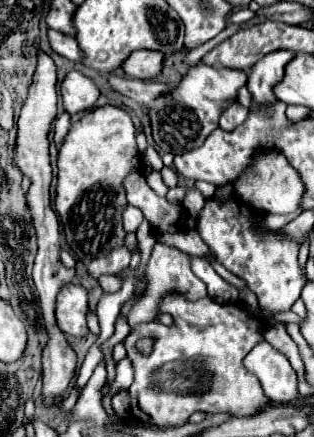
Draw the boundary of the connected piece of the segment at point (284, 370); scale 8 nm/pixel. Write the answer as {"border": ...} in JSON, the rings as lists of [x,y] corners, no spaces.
{"border":[[[261,341],[251,349],[245,357],[245,367],[257,375],[269,399],[285,403],[297,397],[297,377],[289,359],[267,341]]]}

